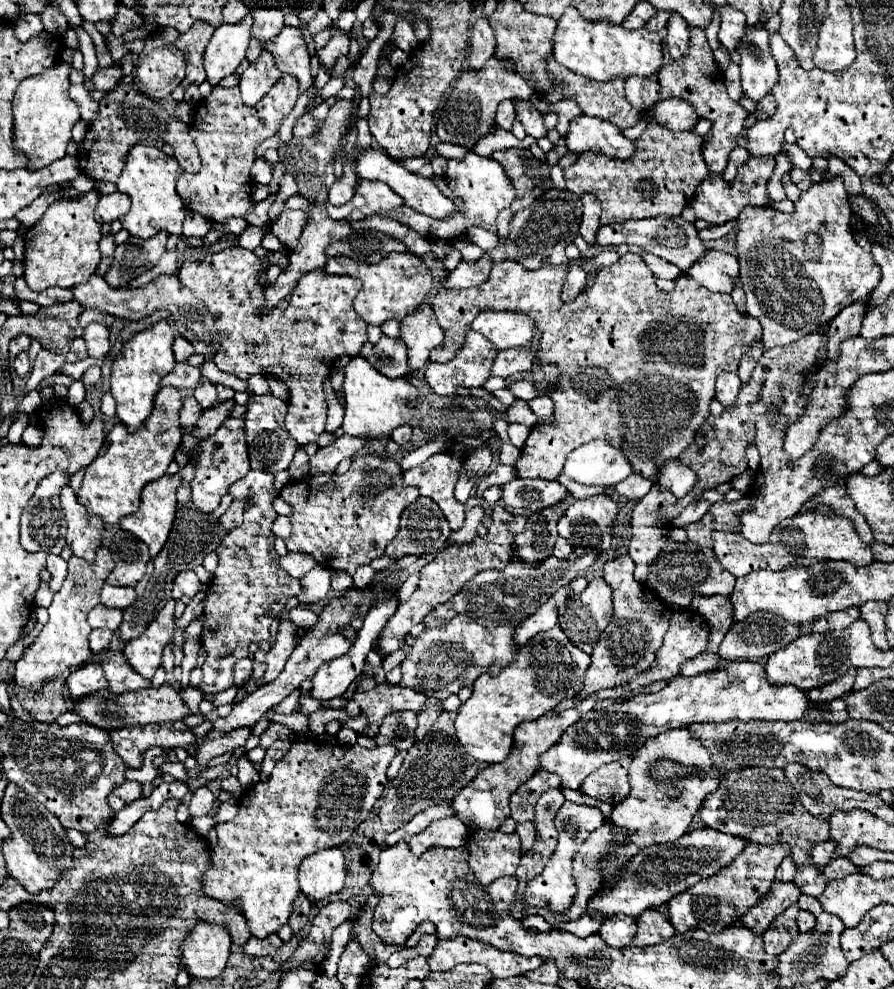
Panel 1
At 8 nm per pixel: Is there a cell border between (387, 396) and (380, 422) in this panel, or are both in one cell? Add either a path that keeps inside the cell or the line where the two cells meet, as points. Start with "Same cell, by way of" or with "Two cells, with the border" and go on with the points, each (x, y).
Same cell, by way of (380, 409)

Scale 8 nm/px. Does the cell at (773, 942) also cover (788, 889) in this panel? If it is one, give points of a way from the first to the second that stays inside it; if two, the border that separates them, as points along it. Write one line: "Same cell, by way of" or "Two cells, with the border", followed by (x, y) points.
Two cells, with the border (763, 936), (778, 915), (781, 915), (790, 905), (797, 904)

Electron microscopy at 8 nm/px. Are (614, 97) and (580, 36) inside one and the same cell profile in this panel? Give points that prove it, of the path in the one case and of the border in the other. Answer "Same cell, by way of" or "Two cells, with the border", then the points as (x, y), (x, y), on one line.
Two cells, with the border (551, 56), (561, 66), (564, 66), (571, 72), (596, 81), (609, 81), (617, 76), (625, 80)

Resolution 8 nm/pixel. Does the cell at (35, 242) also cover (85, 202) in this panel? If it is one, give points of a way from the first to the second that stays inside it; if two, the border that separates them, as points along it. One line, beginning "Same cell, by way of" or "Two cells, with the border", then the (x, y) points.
Same cell, by way of (46, 223)

